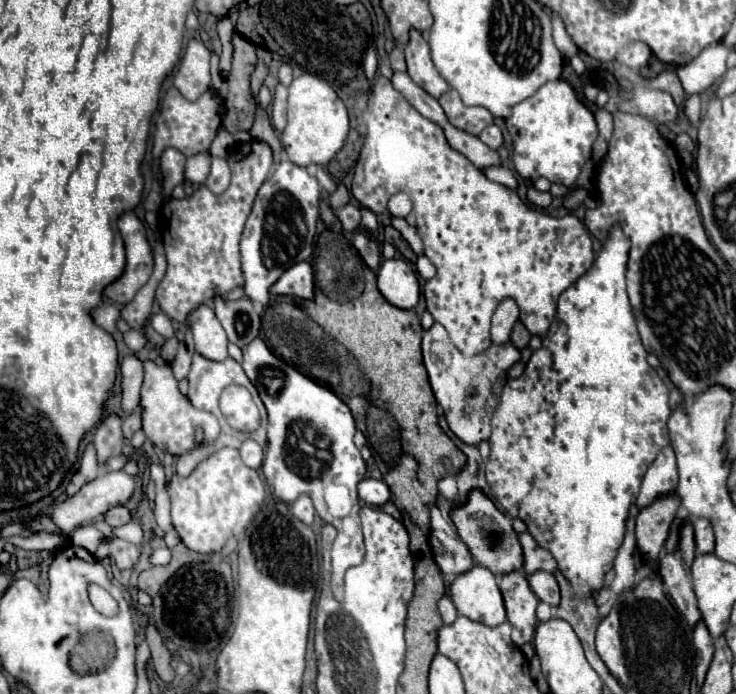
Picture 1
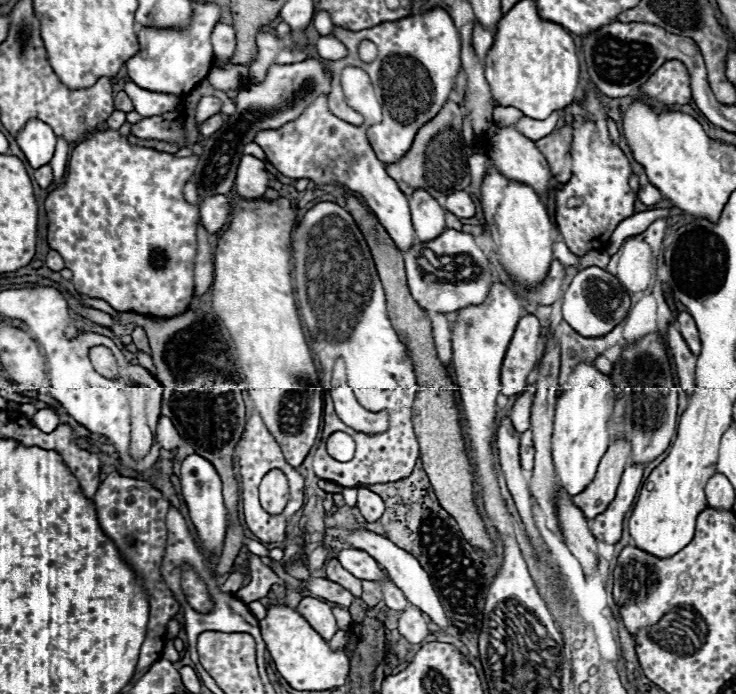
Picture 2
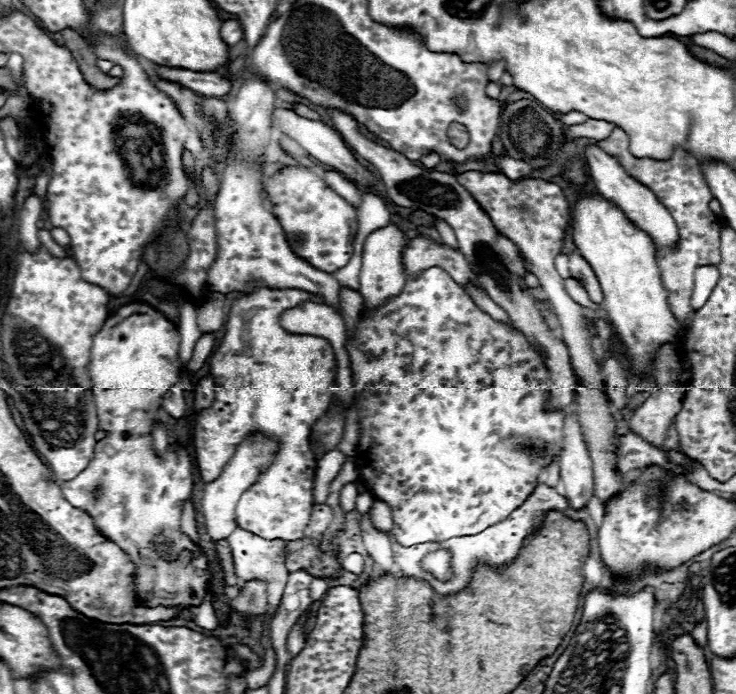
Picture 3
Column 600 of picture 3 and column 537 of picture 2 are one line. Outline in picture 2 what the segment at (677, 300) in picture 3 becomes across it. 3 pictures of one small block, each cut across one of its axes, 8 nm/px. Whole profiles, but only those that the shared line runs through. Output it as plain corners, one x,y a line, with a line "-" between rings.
562,122
560,128
556,128
552,134
536,140
536,148
546,156
554,180
564,184
570,180
570,144
572,144
572,124
570,122

